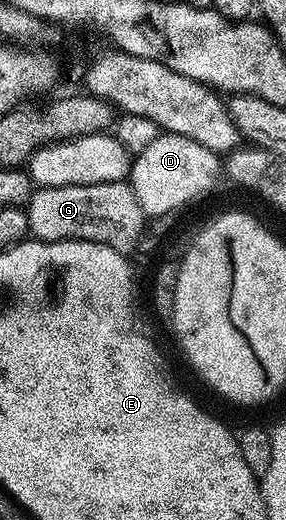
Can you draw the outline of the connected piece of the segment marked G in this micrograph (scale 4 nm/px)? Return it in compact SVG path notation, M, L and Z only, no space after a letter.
M125 180L91 186L38 187L29 197L29 236L34 240L59 242L82 240L114 248L119 253L134 251L141 236L146 235L147 217L132 184Z

